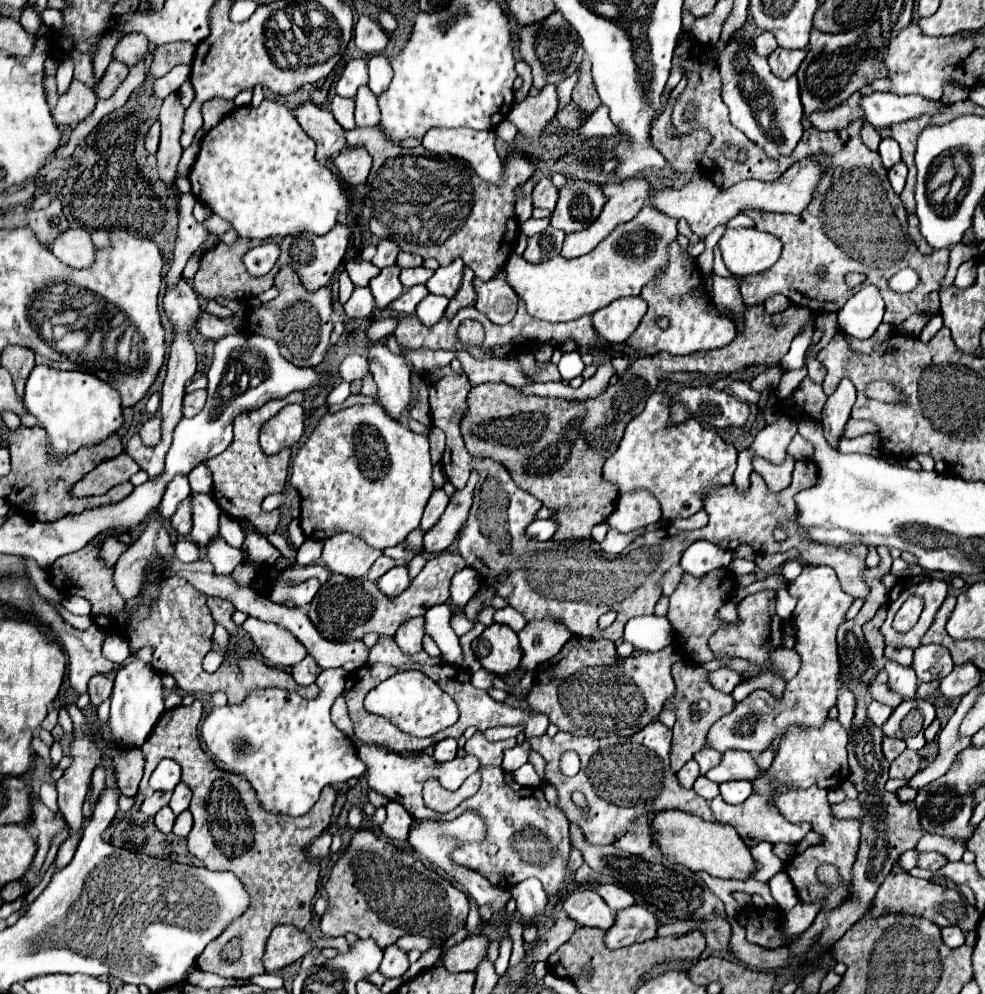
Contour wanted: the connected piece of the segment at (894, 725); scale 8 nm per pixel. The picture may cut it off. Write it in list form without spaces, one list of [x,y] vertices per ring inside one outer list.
[[[905,699],[899,707],[893,709],[893,715],[883,725],[887,737],[895,737],[907,743],[907,749],[921,749],[925,745],[923,731],[935,719],[935,707],[925,699]]]

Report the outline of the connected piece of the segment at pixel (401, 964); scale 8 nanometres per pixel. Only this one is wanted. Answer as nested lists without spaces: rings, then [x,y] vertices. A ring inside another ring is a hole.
[[[389,945],[383,949],[383,963],[379,971],[385,977],[401,977],[407,969],[409,969],[409,959],[403,949],[399,949],[397,945]]]

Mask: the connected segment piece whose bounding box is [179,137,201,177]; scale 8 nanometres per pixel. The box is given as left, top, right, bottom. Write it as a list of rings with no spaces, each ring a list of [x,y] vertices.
[[[195,137],[195,141],[189,145],[189,149],[183,149],[183,157],[179,161],[179,175],[183,175],[183,177],[189,175],[193,163],[195,163],[195,157],[199,153],[199,141],[201,141],[201,137]]]

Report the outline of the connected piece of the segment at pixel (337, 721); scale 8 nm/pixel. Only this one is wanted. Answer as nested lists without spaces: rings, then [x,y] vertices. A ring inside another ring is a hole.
[[[343,694],[336,698],[331,707],[331,720],[340,731],[347,735],[347,737],[352,738],[354,735],[354,727],[348,716],[348,708]]]

